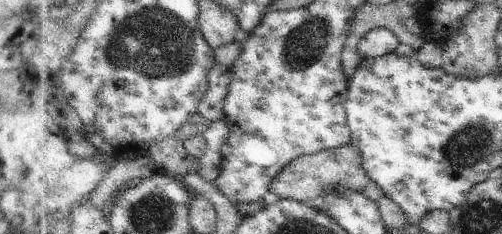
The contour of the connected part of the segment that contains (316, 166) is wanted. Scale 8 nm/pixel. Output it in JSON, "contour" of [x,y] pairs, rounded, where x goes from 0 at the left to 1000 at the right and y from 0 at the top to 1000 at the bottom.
{"contour":[[[705,611],[631,658],[602,662],[578,688],[578,705],[566,714],[558,748],[538,782],[536,821],[546,850],[588,855],[635,880],[657,812],[679,812],[681,795],[705,803],[751,863],[769,833],[757,786],[729,731],[719,637]]]}

